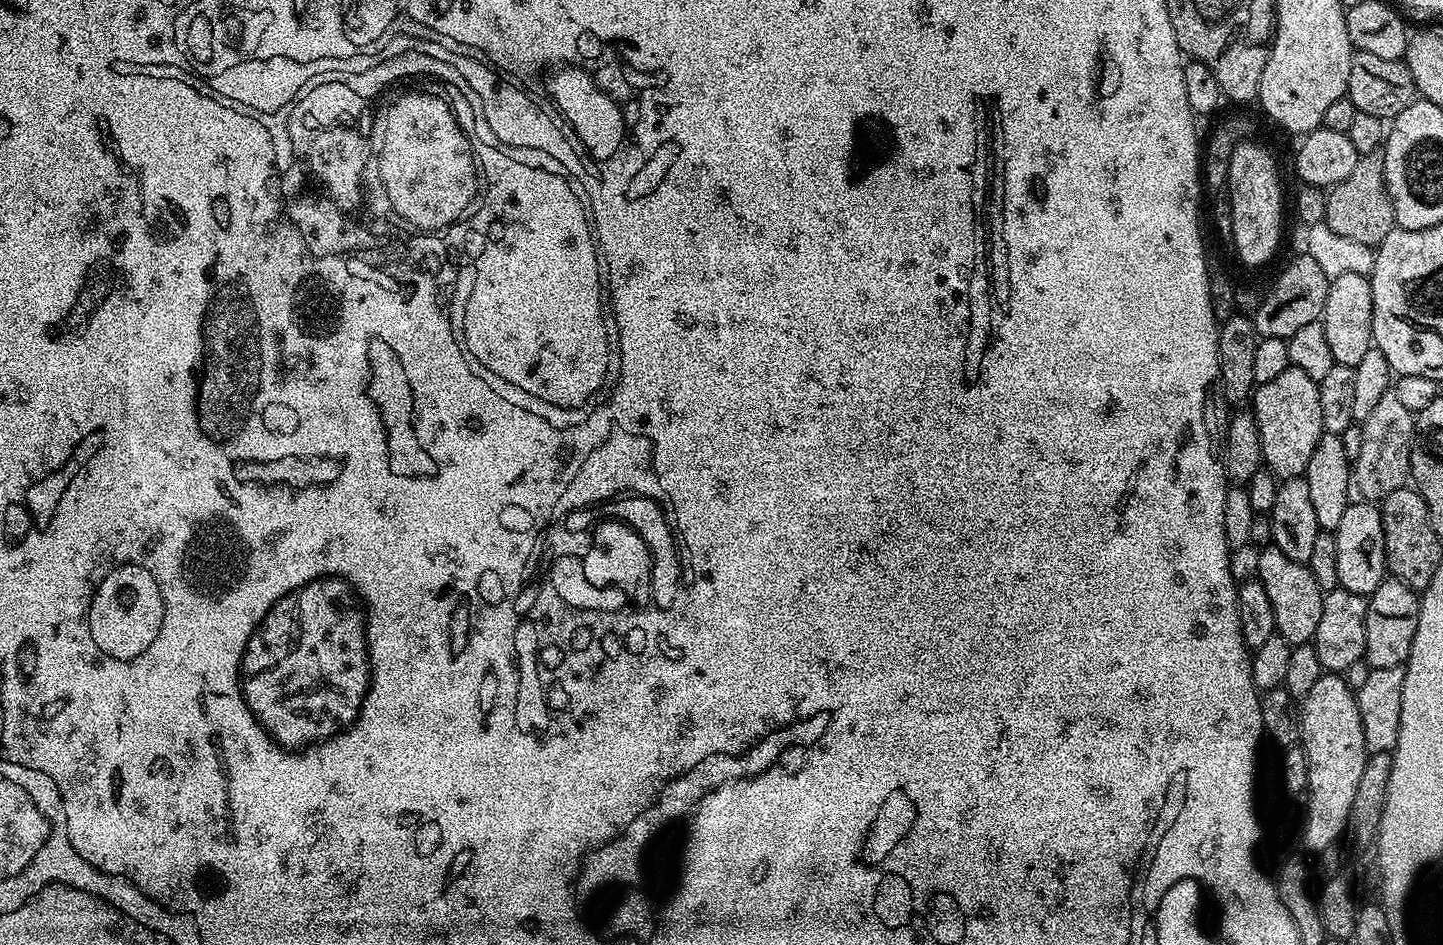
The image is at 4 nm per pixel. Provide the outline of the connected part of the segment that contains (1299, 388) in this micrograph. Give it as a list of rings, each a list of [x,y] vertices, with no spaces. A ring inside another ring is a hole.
[[[1289,366],[1286,370],[1282,370],[1282,374],[1278,374],[1278,378],[1273,378],[1271,382],[1259,385],[1250,397],[1250,408],[1255,413],[1258,434],[1261,435],[1263,467],[1269,468],[1274,475],[1280,476],[1281,481],[1305,475],[1308,463],[1318,449],[1318,438],[1325,433],[1322,426],[1322,402],[1318,402],[1319,389],[1318,381],[1308,373],[1302,369]]]

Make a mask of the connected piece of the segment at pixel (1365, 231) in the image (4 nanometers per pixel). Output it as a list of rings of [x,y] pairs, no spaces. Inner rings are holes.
[[[1383,151],[1361,156],[1358,166],[1354,166],[1354,174],[1332,187],[1327,198],[1324,222],[1330,230],[1343,238],[1350,238],[1353,242],[1360,242],[1375,249],[1384,241],[1386,234],[1390,234],[1397,227],[1392,200],[1388,196],[1388,187],[1384,181]]]

